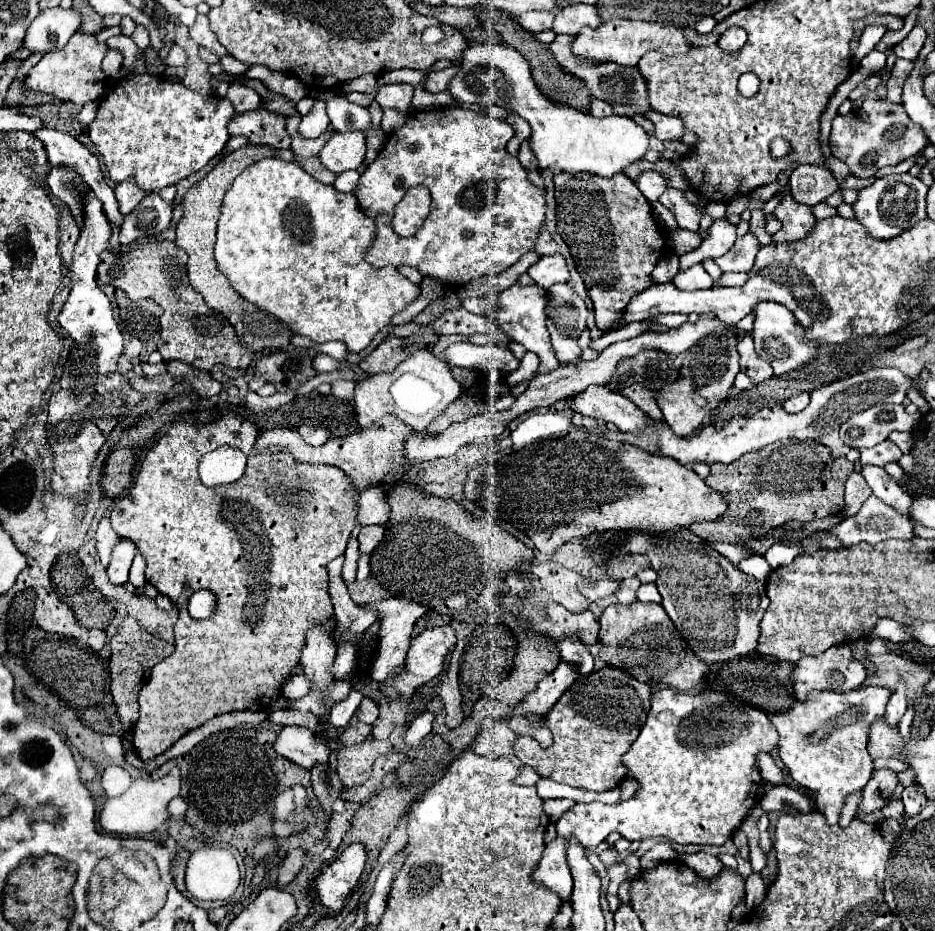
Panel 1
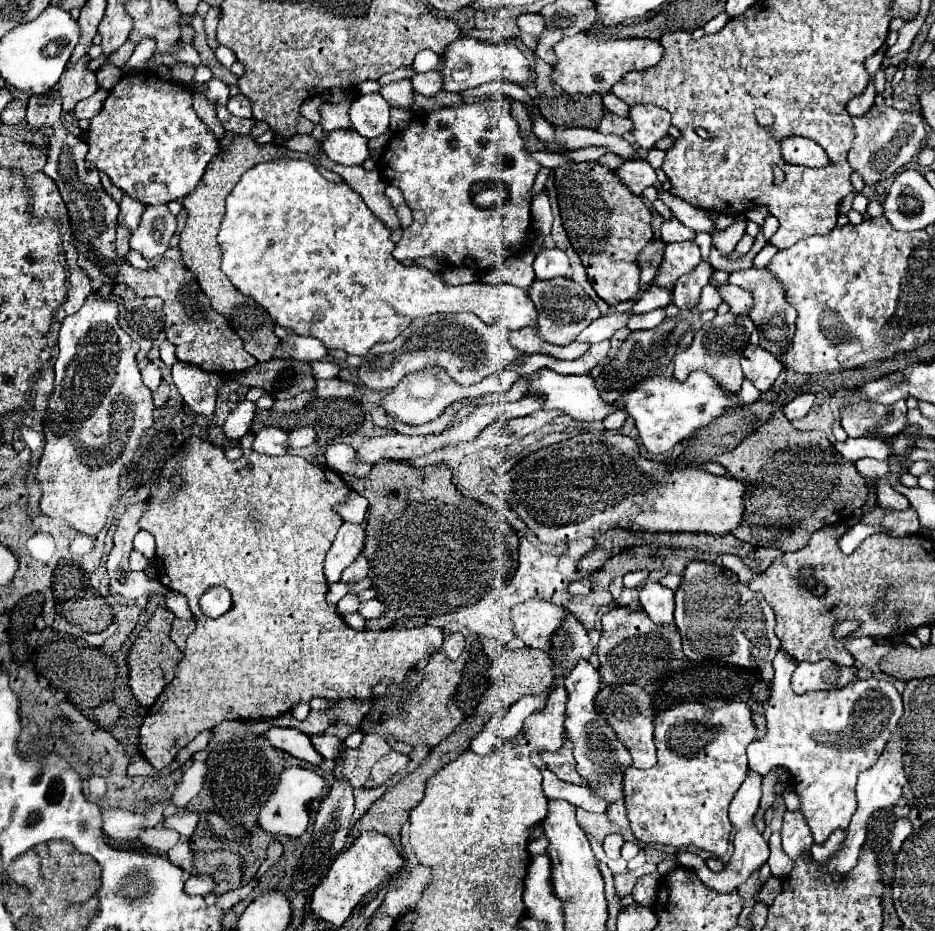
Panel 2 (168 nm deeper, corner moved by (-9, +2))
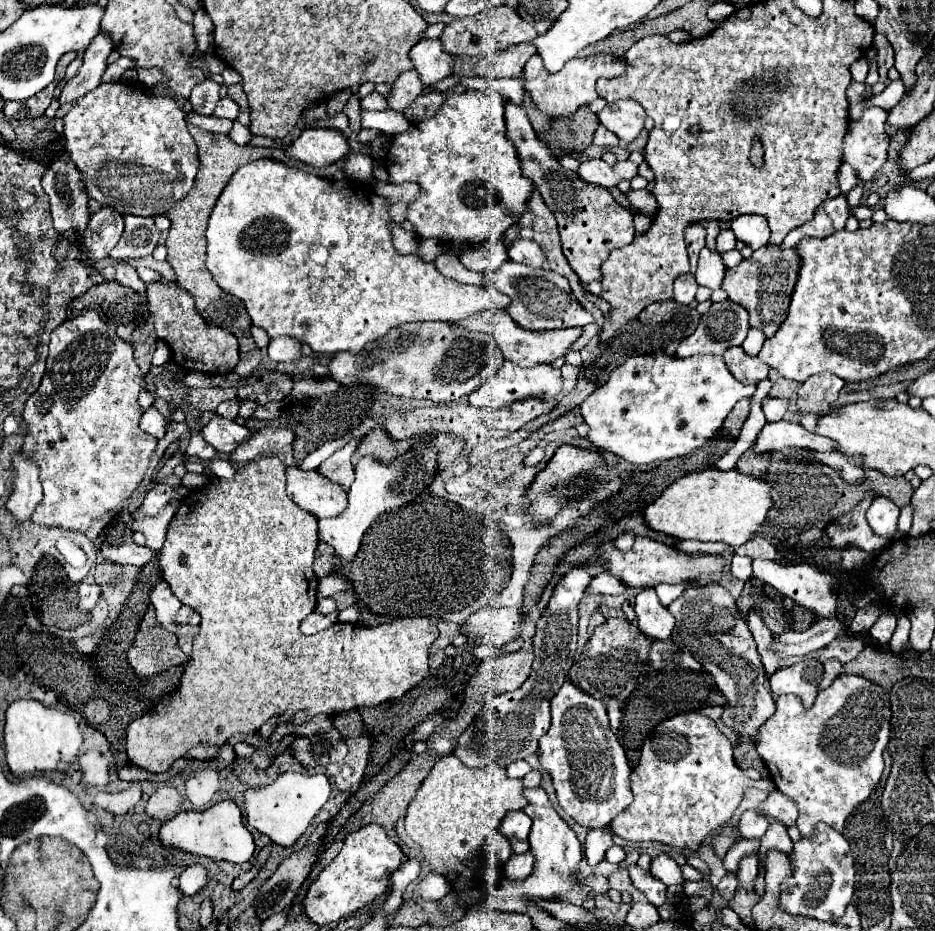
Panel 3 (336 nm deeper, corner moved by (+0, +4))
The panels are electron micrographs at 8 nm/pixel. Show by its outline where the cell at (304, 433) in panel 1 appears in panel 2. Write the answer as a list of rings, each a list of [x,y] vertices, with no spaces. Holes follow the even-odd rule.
[[[301,427],[297,431],[291,431],[291,439],[289,439],[289,447],[297,449],[297,447],[307,447],[311,443],[317,441],[317,433],[311,427]]]

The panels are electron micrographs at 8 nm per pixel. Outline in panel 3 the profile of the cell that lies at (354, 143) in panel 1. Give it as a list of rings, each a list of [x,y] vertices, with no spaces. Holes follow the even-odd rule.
[[[304,129],[294,143],[284,151],[290,159],[302,161],[312,167],[332,165],[348,155],[350,147],[346,137],[336,129]]]

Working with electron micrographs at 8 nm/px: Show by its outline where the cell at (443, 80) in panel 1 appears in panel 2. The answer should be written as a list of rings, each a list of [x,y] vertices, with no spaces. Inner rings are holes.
[[[433,69],[433,71],[427,71],[427,73],[417,73],[413,79],[413,87],[417,93],[421,95],[437,95],[441,91],[441,71],[439,69]]]

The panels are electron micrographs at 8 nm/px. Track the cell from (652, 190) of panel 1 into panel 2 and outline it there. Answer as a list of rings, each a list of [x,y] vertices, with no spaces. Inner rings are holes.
[[[635,159],[635,161],[625,161],[621,169],[615,171],[621,181],[637,195],[641,195],[647,187],[653,187],[657,183],[657,173],[655,169],[643,161],[643,159]]]

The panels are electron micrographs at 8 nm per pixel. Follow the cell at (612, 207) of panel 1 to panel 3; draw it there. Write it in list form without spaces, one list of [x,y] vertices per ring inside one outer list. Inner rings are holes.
[[[506,101],[506,135],[516,147],[524,177],[528,177],[534,183],[544,203],[548,203],[548,209],[556,217],[562,251],[570,267],[580,277],[582,285],[588,285],[588,281],[592,279],[600,279],[600,265],[608,259],[610,251],[626,247],[634,239],[632,211],[618,205],[604,187],[588,185],[582,179],[578,179],[574,171],[564,171],[562,165],[552,157],[546,143],[542,143],[534,133],[526,111],[510,101]]]

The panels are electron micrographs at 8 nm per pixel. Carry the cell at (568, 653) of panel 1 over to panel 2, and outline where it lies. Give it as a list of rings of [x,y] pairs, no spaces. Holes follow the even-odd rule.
[[[579,661],[571,671],[565,673],[565,689],[569,693],[567,701],[567,721],[565,721],[565,735],[575,743],[575,761],[577,771],[589,781],[589,787],[595,789],[599,797],[605,797],[609,803],[617,801],[623,795],[621,785],[621,769],[631,765],[631,757],[627,749],[617,741],[613,729],[595,713],[593,699],[601,687],[601,675],[589,661]]]

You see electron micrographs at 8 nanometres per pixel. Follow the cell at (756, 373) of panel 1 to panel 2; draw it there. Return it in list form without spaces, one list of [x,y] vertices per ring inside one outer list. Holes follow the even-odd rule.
[[[749,345],[743,355],[741,355],[741,367],[745,377],[759,389],[759,391],[769,391],[779,373],[783,371],[781,361],[765,351],[759,345]]]

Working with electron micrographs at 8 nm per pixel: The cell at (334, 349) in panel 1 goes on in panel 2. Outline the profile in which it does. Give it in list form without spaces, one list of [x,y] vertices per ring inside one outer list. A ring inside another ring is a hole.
[[[293,335],[289,337],[289,341],[283,341],[283,349],[299,359],[299,361],[317,361],[329,355],[329,351],[321,345],[321,341],[311,339],[311,337],[303,337],[303,335]]]

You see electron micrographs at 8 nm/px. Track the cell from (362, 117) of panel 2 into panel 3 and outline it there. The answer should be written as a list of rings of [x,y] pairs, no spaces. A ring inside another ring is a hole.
[[[362,111],[362,127],[376,129],[388,137],[404,133],[410,123],[404,117],[404,113],[396,111]]]

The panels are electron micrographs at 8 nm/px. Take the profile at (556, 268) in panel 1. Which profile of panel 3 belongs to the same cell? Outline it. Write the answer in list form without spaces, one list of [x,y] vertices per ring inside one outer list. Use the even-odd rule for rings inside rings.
[[[514,239],[508,247],[508,257],[516,263],[524,263],[530,267],[542,267],[546,263],[544,253],[540,251],[540,247],[536,245],[536,241],[532,239]]]

